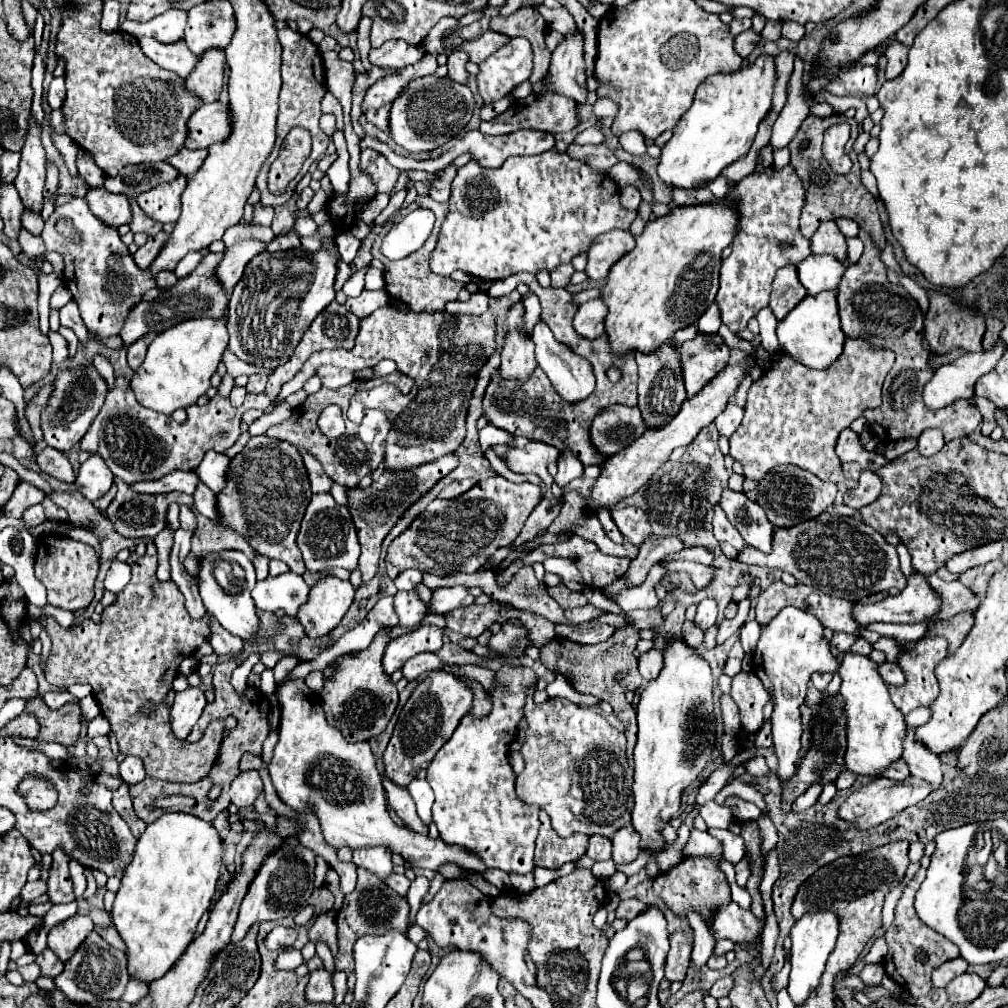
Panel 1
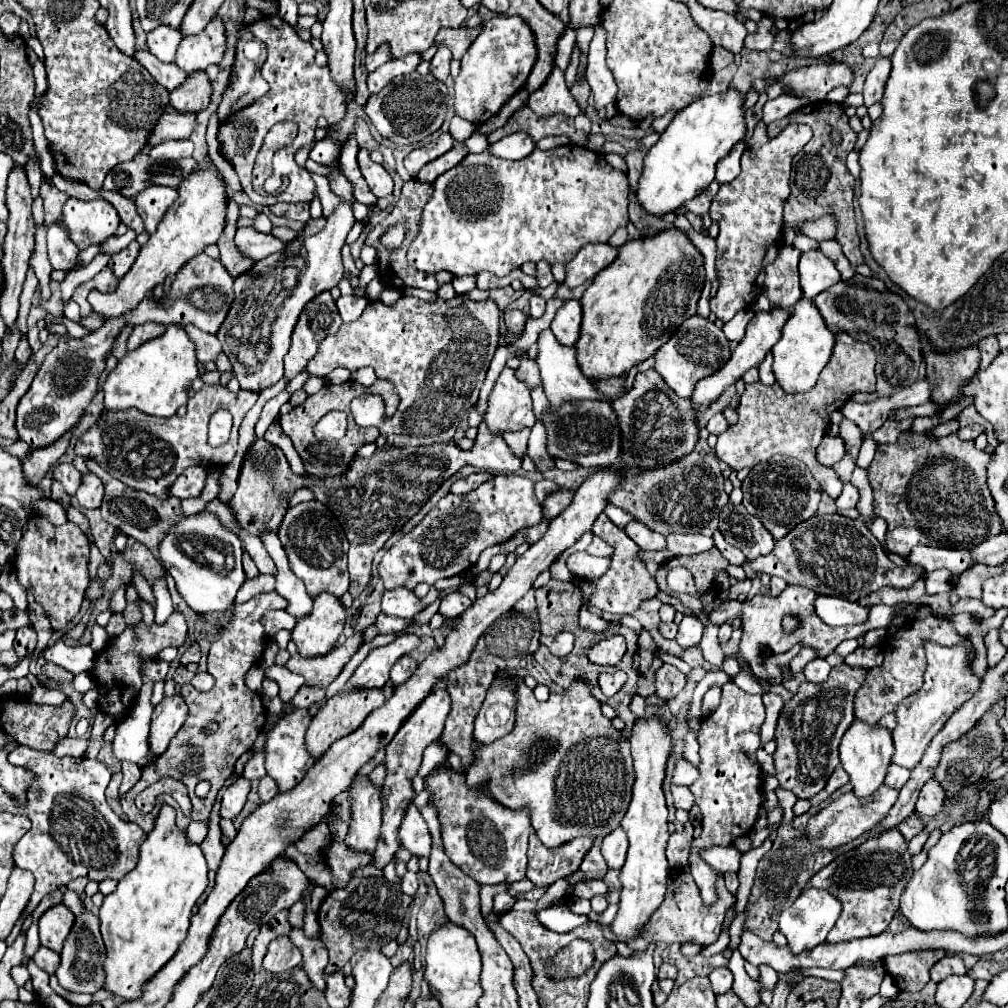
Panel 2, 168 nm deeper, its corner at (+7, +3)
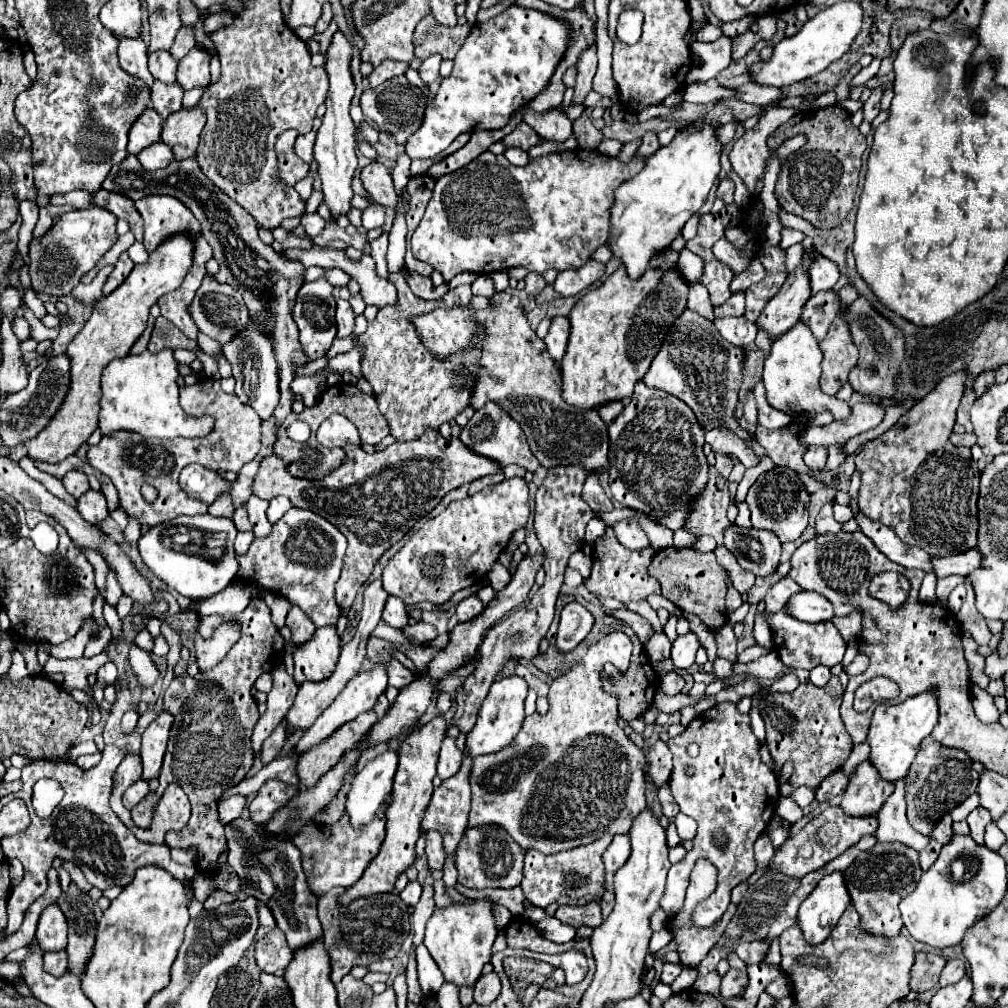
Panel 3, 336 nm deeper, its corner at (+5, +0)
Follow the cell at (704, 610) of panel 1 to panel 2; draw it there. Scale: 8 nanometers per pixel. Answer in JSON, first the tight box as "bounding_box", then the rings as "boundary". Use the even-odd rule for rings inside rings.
{"bounding_box":[677,614,703,648],"boundary":[[[687,614],[683,618],[683,622],[679,624],[679,634],[677,634],[677,642],[685,648],[695,646],[703,636],[703,622],[699,620],[699,616],[695,614]]]}

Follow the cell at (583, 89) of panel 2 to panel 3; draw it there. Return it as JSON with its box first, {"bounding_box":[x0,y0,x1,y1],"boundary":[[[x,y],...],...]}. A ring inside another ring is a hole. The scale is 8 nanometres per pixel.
{"bounding_box":[573,113,603,149],"boundary":[[[585,113],[573,123],[573,135],[579,149],[597,149],[597,145],[603,141],[603,133],[593,127],[591,119]]]}

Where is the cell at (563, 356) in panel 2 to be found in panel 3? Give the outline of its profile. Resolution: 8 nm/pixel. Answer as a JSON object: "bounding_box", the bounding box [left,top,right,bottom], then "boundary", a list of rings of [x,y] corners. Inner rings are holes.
{"bounding_box":[599,401,623,425],"boundary":[[[615,401],[615,403],[607,403],[603,407],[599,407],[599,415],[601,419],[605,419],[605,423],[609,425],[613,419],[617,419],[617,415],[623,411],[623,403]]]}

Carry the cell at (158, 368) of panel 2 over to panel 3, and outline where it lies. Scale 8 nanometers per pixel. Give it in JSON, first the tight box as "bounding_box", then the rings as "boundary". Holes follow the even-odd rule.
{"bounding_box":[99,349,213,439],"boundary":[[[163,349],[163,351],[159,351],[159,353],[149,353],[149,351],[145,351],[145,353],[141,353],[141,355],[127,355],[127,357],[123,357],[123,359],[115,359],[113,363],[109,363],[107,367],[105,367],[105,371],[103,371],[103,375],[101,375],[101,399],[99,399],[99,407],[101,407],[101,411],[99,411],[99,431],[101,431],[101,435],[111,435],[111,433],[115,433],[115,431],[121,431],[121,429],[125,429],[125,431],[133,431],[133,433],[137,433],[137,435],[141,435],[141,437],[159,437],[159,439],[175,439],[175,437],[189,437],[189,439],[195,439],[195,437],[205,437],[205,435],[209,435],[211,431],[213,431],[213,423],[211,423],[211,417],[191,417],[191,415],[187,415],[183,409],[181,409],[181,405],[179,405],[179,385],[175,383],[175,379],[177,379],[177,361],[173,359],[173,351],[167,351],[167,349]]]}

